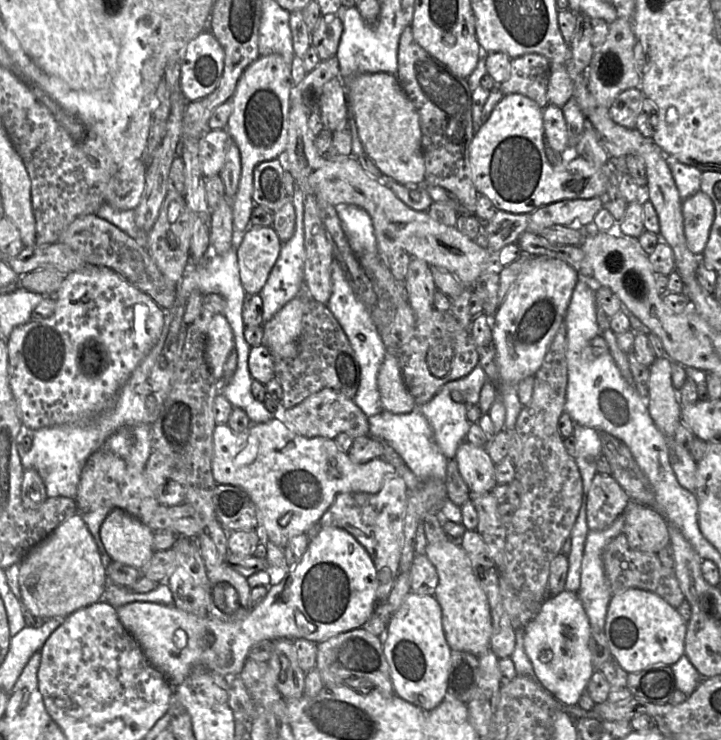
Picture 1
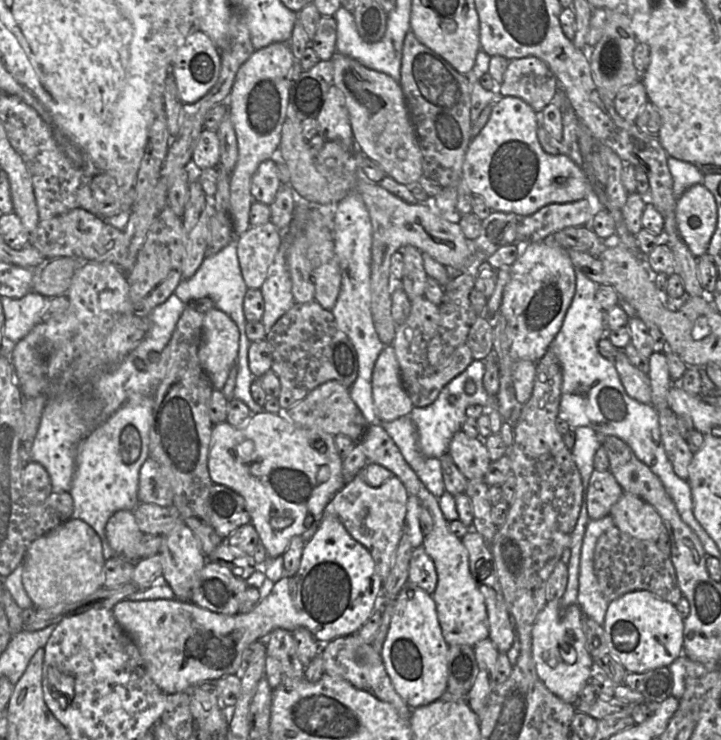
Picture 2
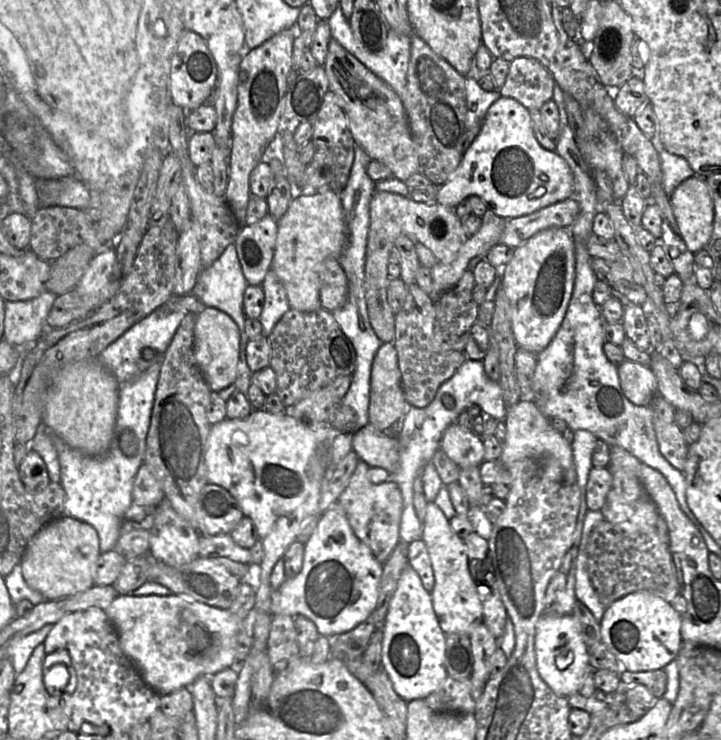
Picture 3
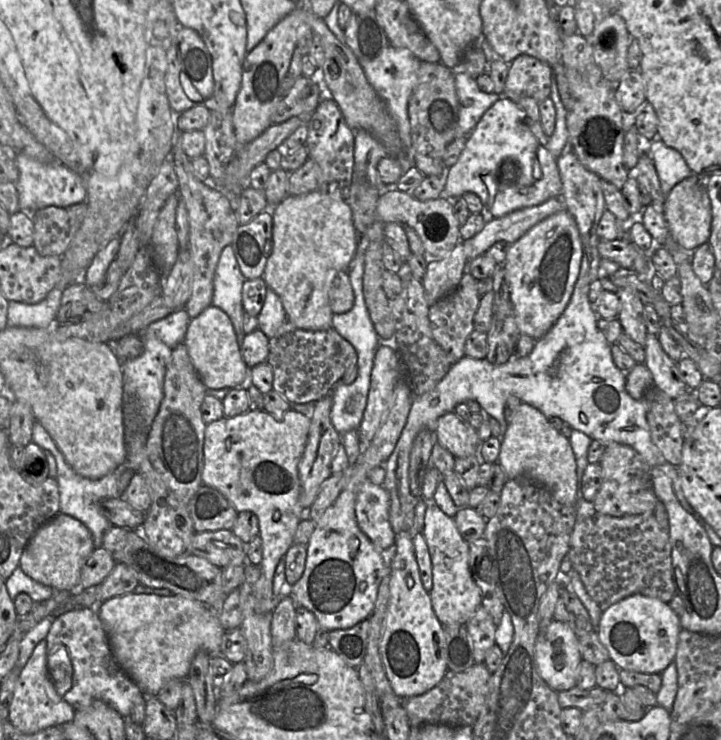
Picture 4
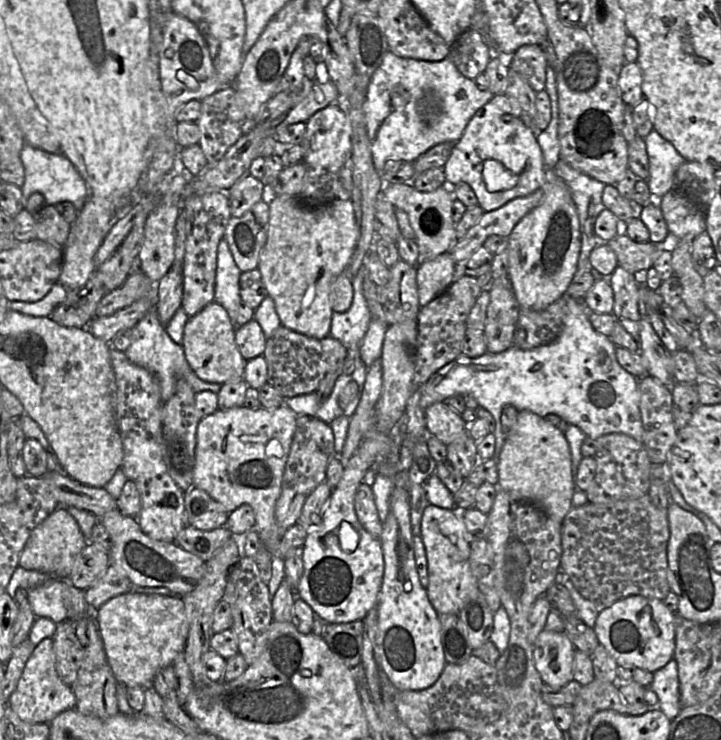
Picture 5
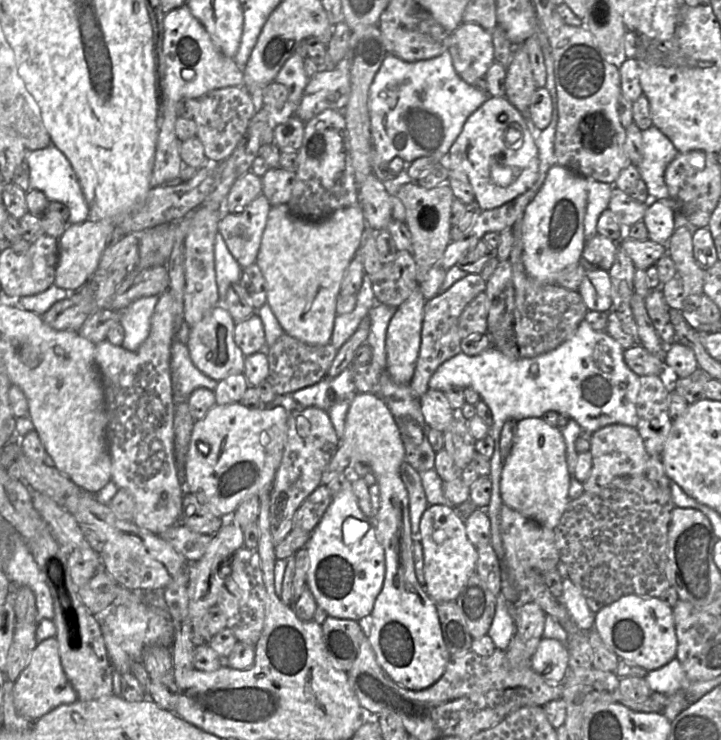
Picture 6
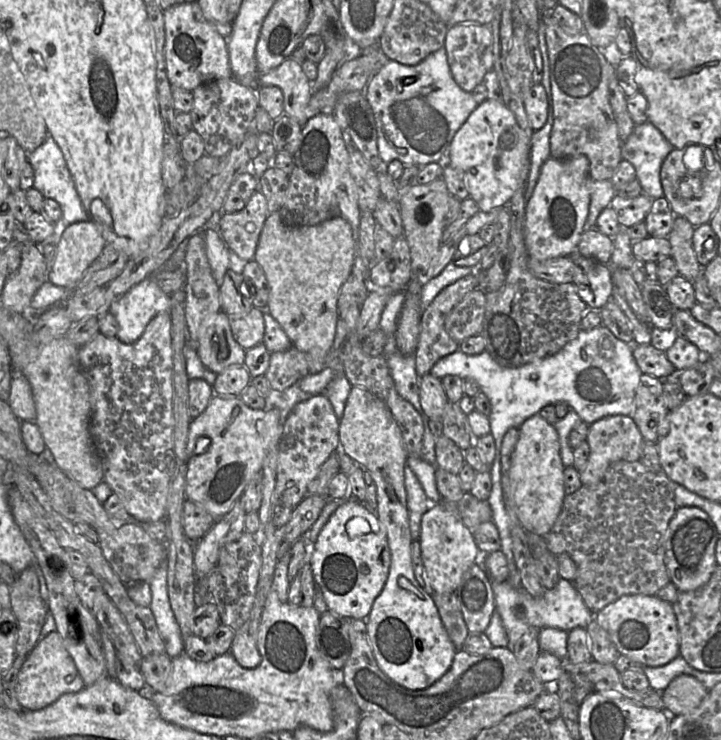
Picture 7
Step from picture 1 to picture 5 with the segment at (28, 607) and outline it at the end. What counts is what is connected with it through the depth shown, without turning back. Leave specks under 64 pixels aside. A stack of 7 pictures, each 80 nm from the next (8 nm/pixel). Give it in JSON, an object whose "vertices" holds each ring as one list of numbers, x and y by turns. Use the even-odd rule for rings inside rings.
{"vertices":[[60,507,39,523,30,533,21,552,19,565,26,570,36,570,52,577,69,579,74,562,88,543,75,518]]}

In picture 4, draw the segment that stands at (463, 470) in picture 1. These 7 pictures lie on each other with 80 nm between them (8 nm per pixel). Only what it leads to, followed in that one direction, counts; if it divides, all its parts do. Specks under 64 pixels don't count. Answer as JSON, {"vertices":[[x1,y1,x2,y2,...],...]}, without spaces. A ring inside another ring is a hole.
{"vertices":[[448,412,438,419,434,436,435,441,454,457,468,457,479,453,481,441,477,429,454,412]]}

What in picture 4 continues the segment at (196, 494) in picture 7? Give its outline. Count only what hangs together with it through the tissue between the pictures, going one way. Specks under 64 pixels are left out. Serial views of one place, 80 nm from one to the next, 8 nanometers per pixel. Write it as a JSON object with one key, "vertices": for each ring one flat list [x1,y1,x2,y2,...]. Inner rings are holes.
{"vertices":[[289,408,283,414,272,414,268,413,265,410,248,410,242,414,235,415,233,417,225,417,215,420,205,426,204,432,204,443,203,443,203,456,204,456,204,467,201,475,202,484,210,486,218,490,233,506,233,508,237,512,241,511,251,511,253,512,257,519,258,519,258,527,259,527,259,536,262,541,262,559,259,563,260,569,260,578,257,582,256,586,256,605,255,611,262,612,262,613,272,613,274,610,277,600,280,597,290,595,290,585,285,581,283,586,281,587,280,595,275,596,273,593,272,583,273,577,275,573,275,568,280,559,282,559,290,548,290,546,294,543,294,534,296,529,303,519,303,515,306,513,308,509,303,509,299,502,299,494,300,494,300,482,298,477,298,463,303,455,307,438,308,432,311,425,311,420,309,416,306,416,300,412,295,411,293,408]]}

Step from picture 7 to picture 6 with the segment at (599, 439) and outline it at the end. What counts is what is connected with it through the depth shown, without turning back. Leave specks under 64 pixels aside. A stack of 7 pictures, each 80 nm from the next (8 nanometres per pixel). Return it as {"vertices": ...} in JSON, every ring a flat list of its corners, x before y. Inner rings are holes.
{"vertices":[[609,424,593,432,590,452,592,468,587,480,582,483,588,493,598,493,616,477,645,475,650,457,637,428,623,424]]}

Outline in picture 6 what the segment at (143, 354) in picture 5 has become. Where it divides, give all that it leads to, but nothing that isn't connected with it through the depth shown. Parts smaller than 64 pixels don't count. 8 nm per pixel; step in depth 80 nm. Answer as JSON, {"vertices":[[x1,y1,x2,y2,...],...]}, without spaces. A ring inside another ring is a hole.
{"vertices":[[159,295,142,297,120,311,120,324,124,329,123,348,135,351,150,333,151,318],[173,340,171,345,171,381,175,405,177,400,187,400,197,388,204,387,212,391,218,381,203,374,192,362,186,344]]}

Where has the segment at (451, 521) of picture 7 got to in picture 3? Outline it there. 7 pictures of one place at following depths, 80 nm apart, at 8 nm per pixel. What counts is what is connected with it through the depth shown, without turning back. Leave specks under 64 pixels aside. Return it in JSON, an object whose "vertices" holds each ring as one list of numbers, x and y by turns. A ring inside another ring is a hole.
{"vertices":[[434,501,428,502,422,524,422,537,432,565,434,587,432,605,444,634,471,632,483,623,483,606,469,568,467,547,450,527,450,521]]}

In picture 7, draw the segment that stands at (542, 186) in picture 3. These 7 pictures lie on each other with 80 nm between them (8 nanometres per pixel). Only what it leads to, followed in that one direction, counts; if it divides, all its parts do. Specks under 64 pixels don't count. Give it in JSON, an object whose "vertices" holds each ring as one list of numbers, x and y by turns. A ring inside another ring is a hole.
{"vertices":[[486,98,485,100,483,100,481,103,477,105,477,107,468,116,467,120,456,132,455,136,452,139,450,147,448,149,448,154,445,161,453,168,460,170,463,173,464,179,466,181,466,188,469,192,469,197,476,202,480,211,488,212,496,207,502,207,507,205,507,203,514,195,516,190,519,187,521,187,523,184,525,184,525,189,526,189,526,183,527,183,527,178,530,169,530,139,525,133,525,131,520,128,513,112,503,103,503,101]]}

